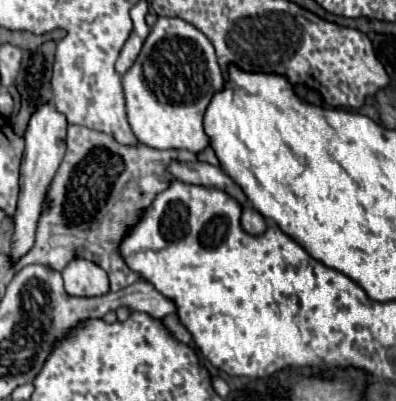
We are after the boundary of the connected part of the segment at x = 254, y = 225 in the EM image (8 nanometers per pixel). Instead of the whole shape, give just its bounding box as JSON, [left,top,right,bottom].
[242,205,266,235]

